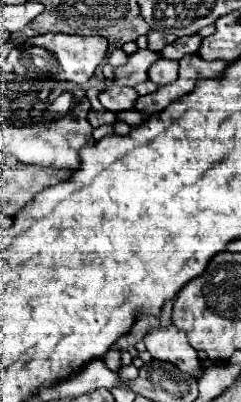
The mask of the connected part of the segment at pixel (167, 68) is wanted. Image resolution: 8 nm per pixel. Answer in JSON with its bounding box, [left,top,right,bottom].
[149,59,177,85]

